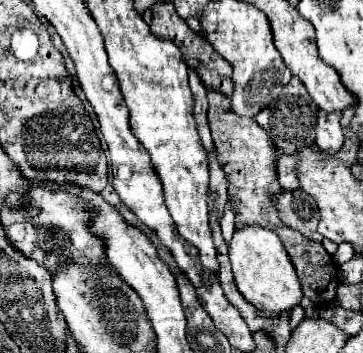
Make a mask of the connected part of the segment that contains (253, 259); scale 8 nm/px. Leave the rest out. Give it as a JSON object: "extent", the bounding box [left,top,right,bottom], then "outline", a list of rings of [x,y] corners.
{"extent":[229,226,301,312],"outline":[[[243,226],[237,228],[229,242],[229,260],[233,266],[235,286],[247,302],[265,312],[281,312],[297,306],[301,302],[301,284],[297,280],[295,268],[291,264],[285,246],[279,236],[263,226]]]}

